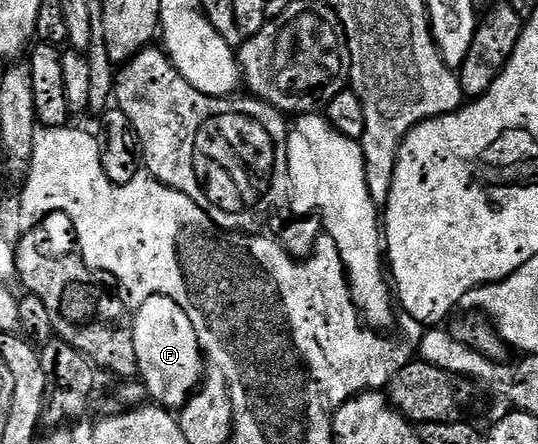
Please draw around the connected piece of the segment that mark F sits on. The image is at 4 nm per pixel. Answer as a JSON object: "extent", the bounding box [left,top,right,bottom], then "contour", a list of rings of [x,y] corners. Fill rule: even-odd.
{"extent":[132,296,206,410],"contour":[[[151,296],[135,309],[132,329],[139,383],[146,386],[149,397],[159,407],[165,410],[183,408],[206,372],[206,357],[200,351],[198,334],[194,334],[186,310],[169,296]]]}

